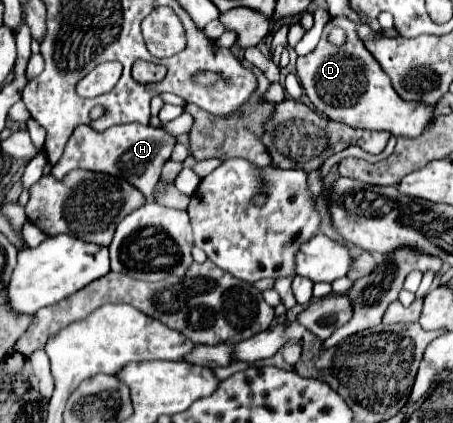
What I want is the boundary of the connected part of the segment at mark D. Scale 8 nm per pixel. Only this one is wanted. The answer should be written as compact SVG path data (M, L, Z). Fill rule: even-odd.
M332 17L324 27L318 47L308 55L298 57L296 67L298 79L312 105L334 121L358 129L390 131L396 137L422 135L422 131L434 121L434 105L404 101L398 97L398 93L392 89L390 77L382 71L380 63L370 55L370 51L366 51L364 43L356 35L356 23L348 17ZM332 27L342 27L348 35L342 49L328 43L328 33Z

